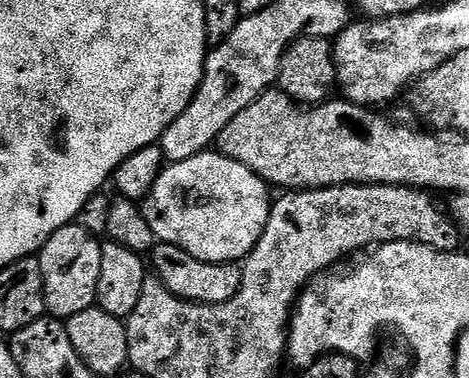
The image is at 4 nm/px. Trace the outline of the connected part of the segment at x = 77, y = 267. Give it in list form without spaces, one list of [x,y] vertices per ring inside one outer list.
[[[79,224],[59,228],[39,251],[45,277],[45,309],[58,320],[67,320],[97,305],[99,272],[103,269],[102,243],[98,235],[87,232]]]

